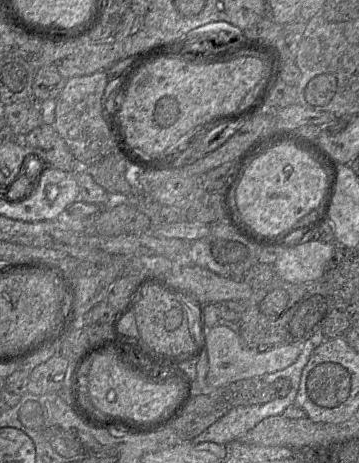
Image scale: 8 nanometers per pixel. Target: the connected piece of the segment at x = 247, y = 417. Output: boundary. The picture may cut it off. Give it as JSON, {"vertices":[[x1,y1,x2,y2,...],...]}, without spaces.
{"vertices":[[291,390,290,395,286,395,284,398,272,399,263,404,232,408,189,442,214,442,226,445,239,438,244,434,244,430,251,426,254,427,261,420,281,415,288,406,293,404,296,394,297,391]]}

